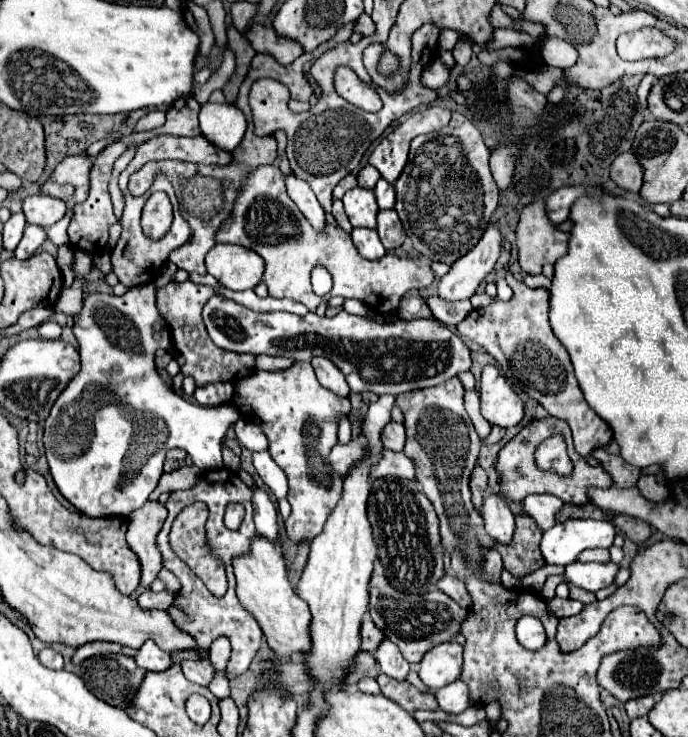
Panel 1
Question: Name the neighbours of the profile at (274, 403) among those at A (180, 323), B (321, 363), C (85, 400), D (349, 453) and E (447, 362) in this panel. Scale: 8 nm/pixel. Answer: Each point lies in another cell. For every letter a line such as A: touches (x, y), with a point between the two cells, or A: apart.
A: touches (246, 376)
B: touches (322, 384)
C: touches (237, 408)
D: touches (330, 464)
E: touches (301, 360)

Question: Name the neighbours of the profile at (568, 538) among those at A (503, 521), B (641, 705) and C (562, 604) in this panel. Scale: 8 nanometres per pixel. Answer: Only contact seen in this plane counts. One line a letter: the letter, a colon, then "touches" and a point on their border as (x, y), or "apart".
A: apart
B: apart
C: apart

